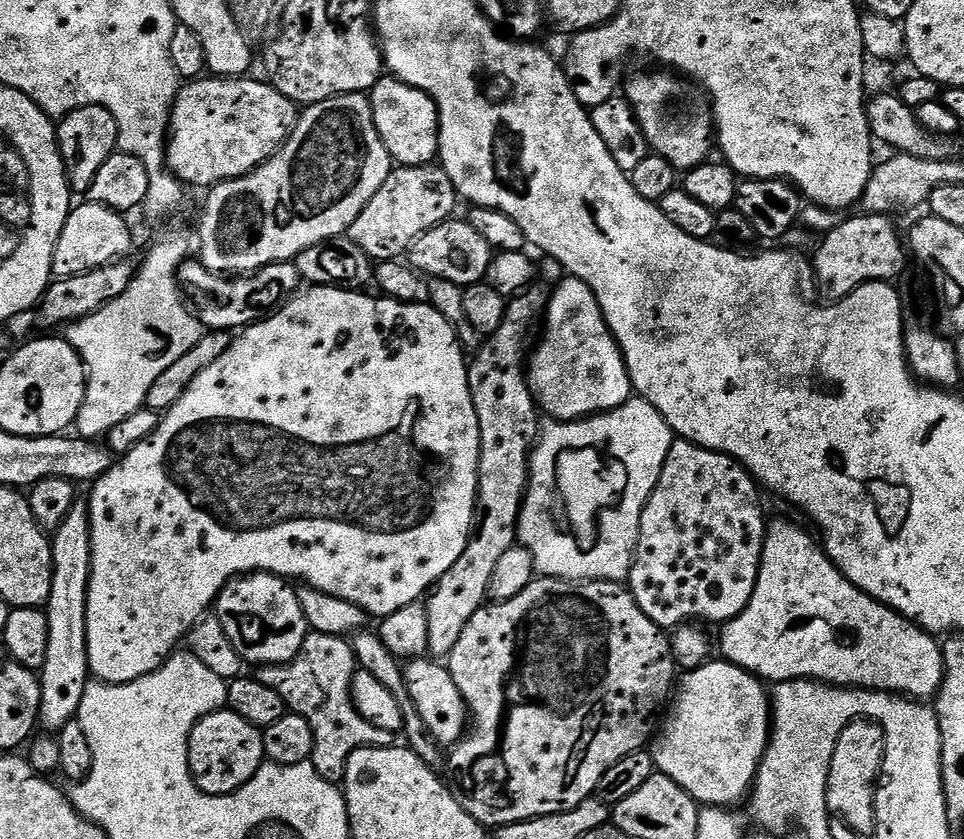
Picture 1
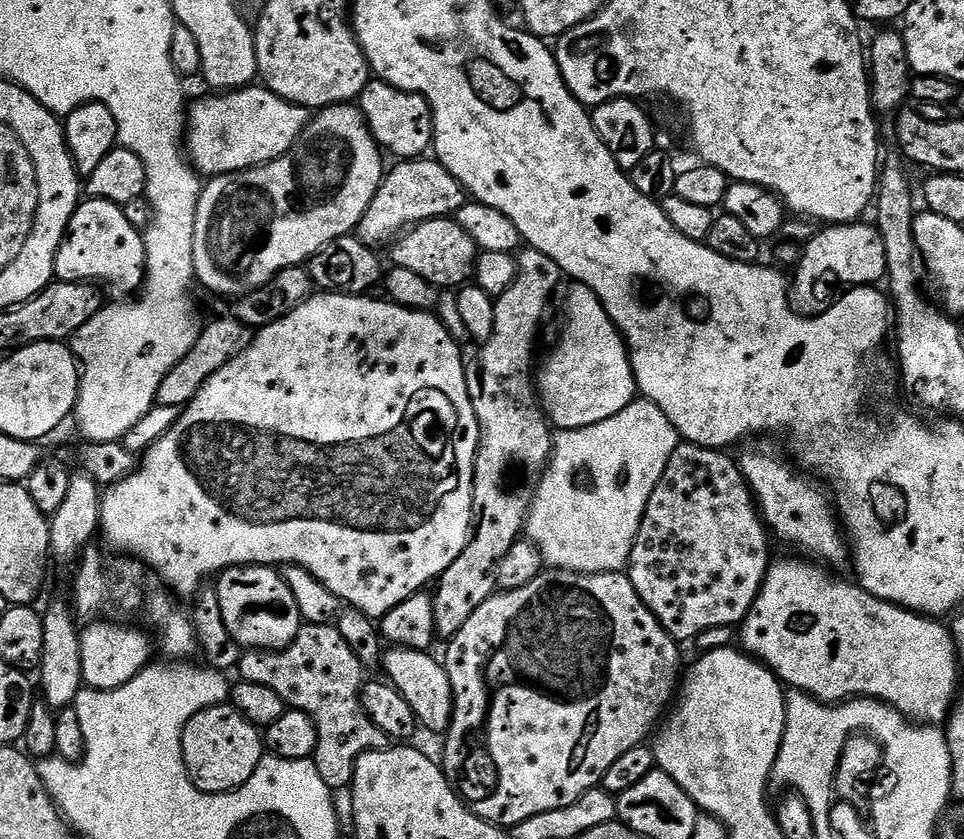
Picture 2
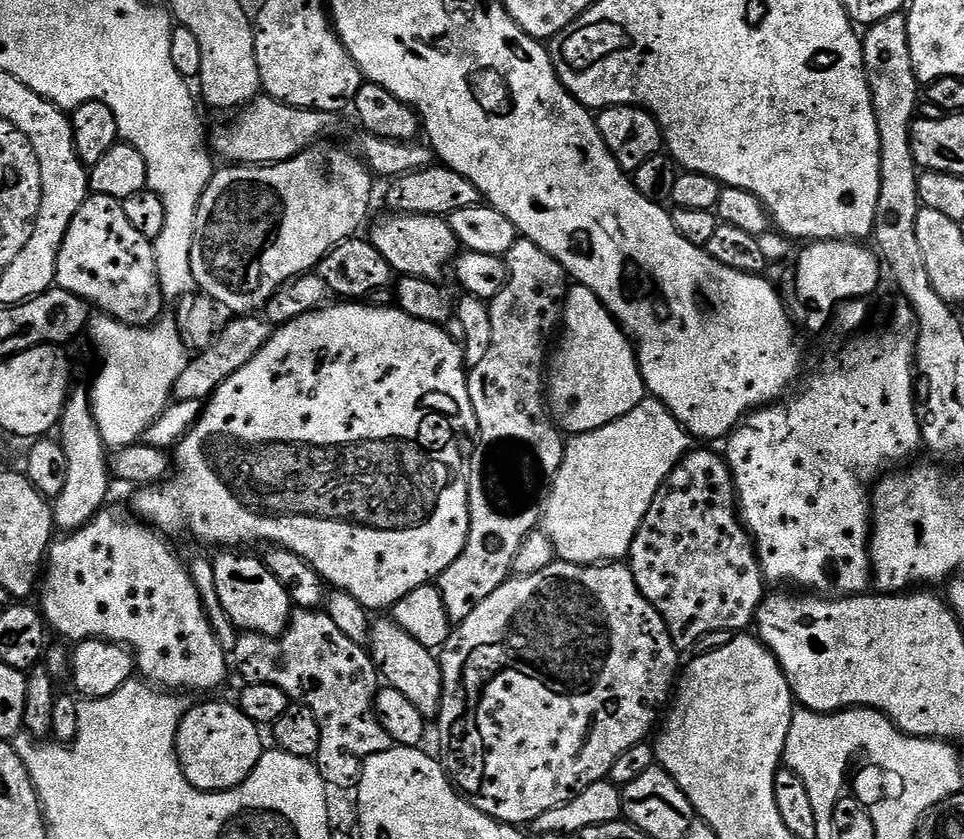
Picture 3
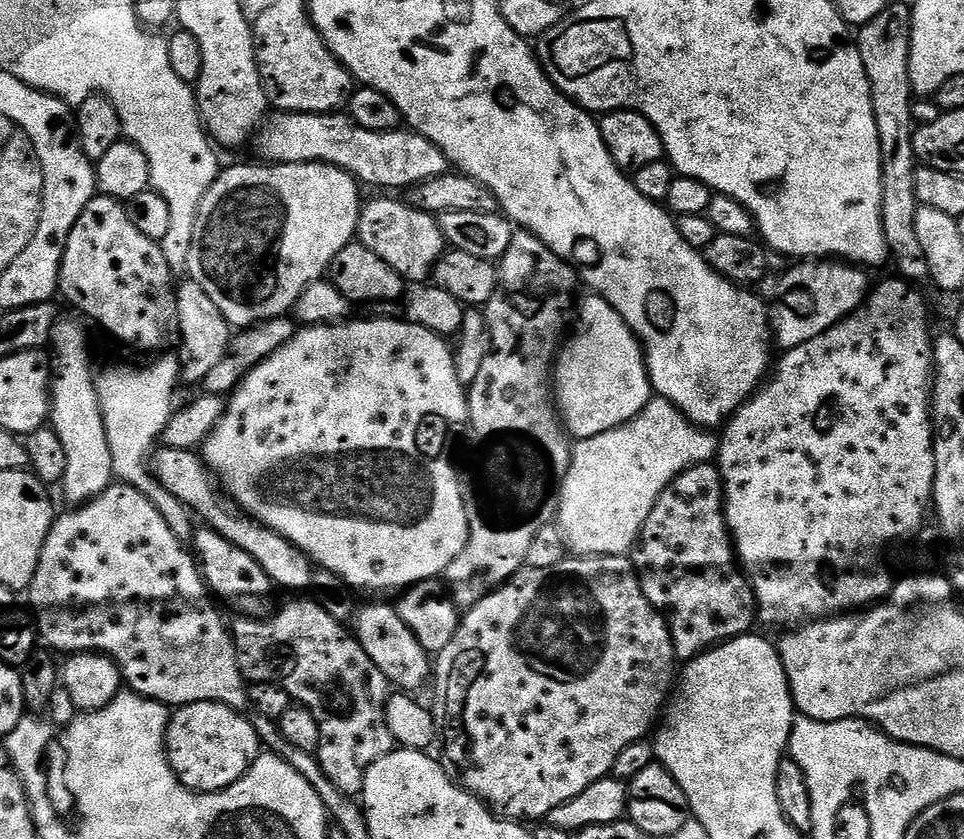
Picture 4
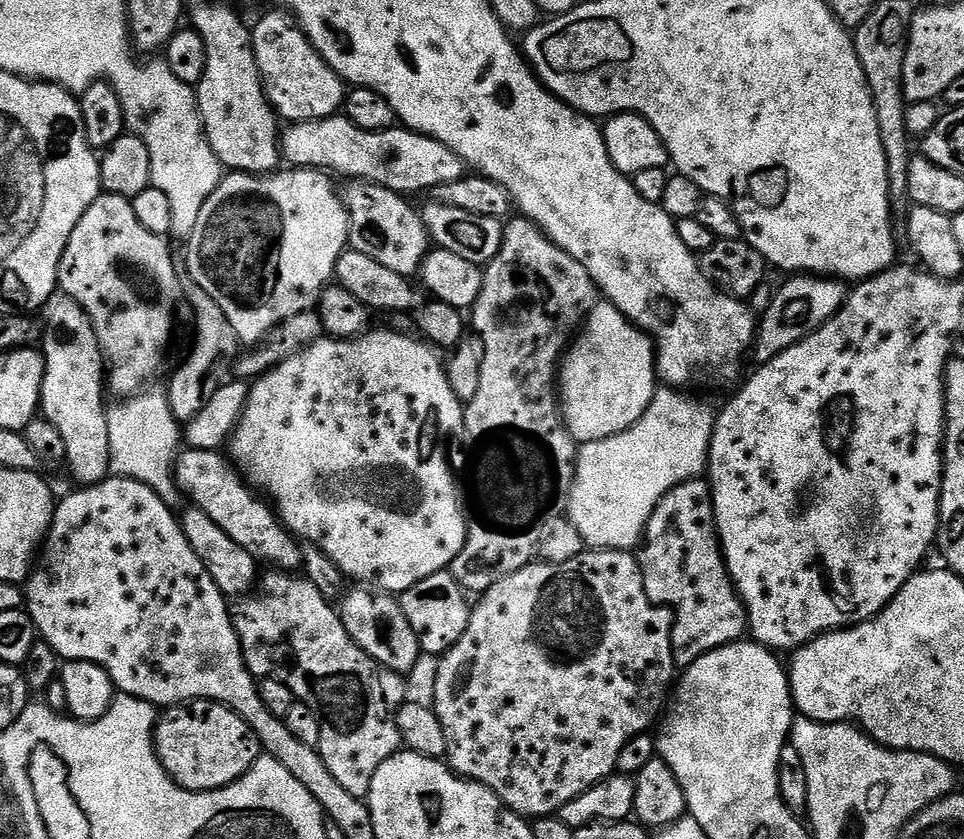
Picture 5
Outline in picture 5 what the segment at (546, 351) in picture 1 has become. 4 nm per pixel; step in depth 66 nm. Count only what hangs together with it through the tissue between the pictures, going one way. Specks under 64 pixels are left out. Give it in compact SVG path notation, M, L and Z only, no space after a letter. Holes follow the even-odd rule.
M598 302L558 368L558 403L568 433L577 445L622 434L646 414L657 387L652 337L630 323L614 305Z

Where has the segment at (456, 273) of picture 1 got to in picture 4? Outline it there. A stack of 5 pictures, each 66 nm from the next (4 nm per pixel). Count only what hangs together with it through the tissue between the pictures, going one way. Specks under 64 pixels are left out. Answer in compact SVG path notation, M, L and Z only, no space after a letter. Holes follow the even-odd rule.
M372 200L369 204L367 201L360 209L355 239L374 250L374 254L405 282L424 282L435 273L436 263L446 251L446 241L439 219L419 206L409 204L400 200Z

